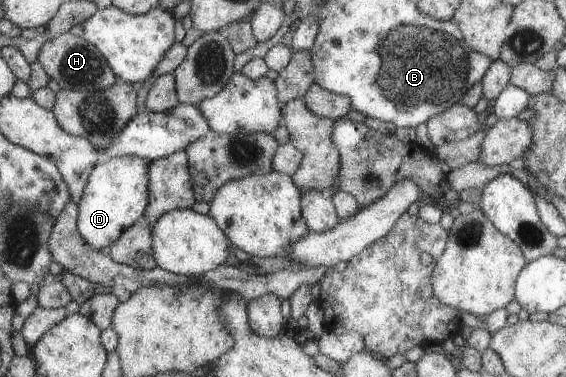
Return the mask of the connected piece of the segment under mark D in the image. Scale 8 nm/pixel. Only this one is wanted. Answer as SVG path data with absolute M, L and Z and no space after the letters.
M115 156L97 163L84 185L83 195L76 203L76 228L87 246L106 250L115 244L124 229L141 217L148 205L148 165L150 161L137 156Z

